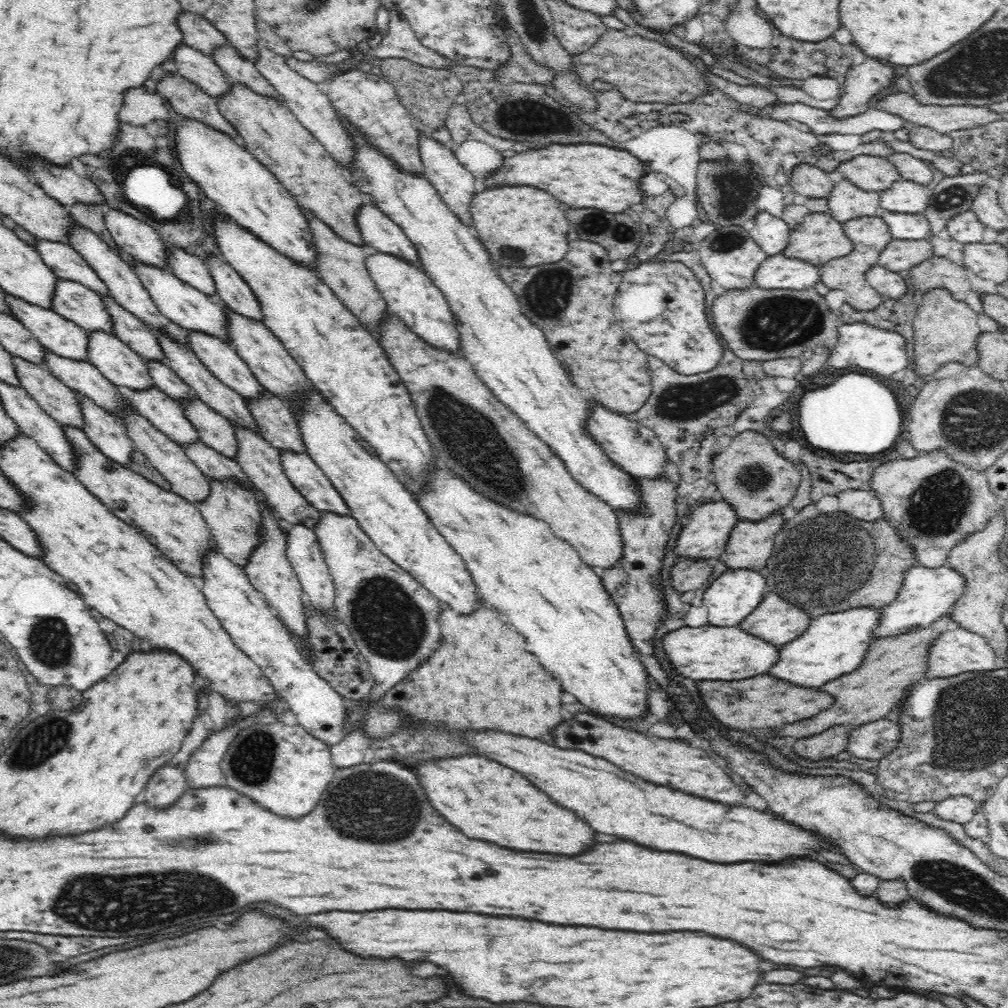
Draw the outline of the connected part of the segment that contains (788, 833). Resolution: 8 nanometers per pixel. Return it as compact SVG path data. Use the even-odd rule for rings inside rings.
M502 732L468 734L468 738L478 752L532 780L532 784L544 790L556 804L570 808L594 830L636 844L656 850L674 850L710 862L776 862L784 858L806 858L812 850L833 849L832 843L818 831L806 830L795 822L780 818L780 814L772 814L772 809L760 810L760 806L748 806L748 802L724 806L724 802L696 798L696 794L686 794L668 786L656 786L582 750L558 748Z

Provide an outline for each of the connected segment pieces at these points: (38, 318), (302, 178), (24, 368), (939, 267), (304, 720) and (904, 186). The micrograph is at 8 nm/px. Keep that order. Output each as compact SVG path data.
M7 293L6 296L12 313L16 314L16 318L36 336L48 352L75 361L88 359L90 336L87 331L75 322L61 317L56 311L44 310Z
M243 83L232 84L230 92L216 100L220 114L243 138L245 149L286 186L300 208L314 214L313 217L322 221L341 240L368 247L360 233L357 218L361 207L368 204L369 196L352 184L346 170L332 160L320 141L298 122L284 103L260 96Z
M13 357L21 387L62 427L81 428L80 397L52 373L22 358Z
M932 255L925 258L924 262L912 266L905 274L912 279L917 292L924 292L930 287L943 286L954 298L964 301L972 288L964 266L958 266L944 256Z
M216 550L207 553L203 561L204 584L201 591L210 610L219 618L234 644L262 669L277 697L284 698L290 712L306 732L328 746L342 741L350 714L346 698L322 679L314 671L310 660L300 654L296 640L281 625L240 566Z
M901 179L879 192L880 207L889 212L925 213L929 197L922 185Z

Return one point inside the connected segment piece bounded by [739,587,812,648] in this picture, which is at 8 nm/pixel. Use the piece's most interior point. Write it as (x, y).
(775, 619)

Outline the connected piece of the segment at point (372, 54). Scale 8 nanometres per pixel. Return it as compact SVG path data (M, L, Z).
M389 10L389 28L383 36L381 43L376 48L370 48L365 54L365 61L370 62L372 58L384 60L386 58L404 58L414 61L419 65L434 68L448 68L454 66L453 62L444 60L433 50L420 44L415 37L408 21L406 21L396 10Z

